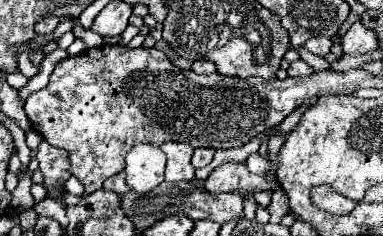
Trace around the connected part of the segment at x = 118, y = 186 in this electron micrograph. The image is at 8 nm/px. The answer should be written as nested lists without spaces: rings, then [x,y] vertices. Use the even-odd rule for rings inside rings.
[[[120,171],[120,173],[112,175],[112,177],[108,177],[108,179],[104,181],[102,189],[114,191],[114,193],[118,193],[118,195],[122,195],[124,191],[128,191],[128,185],[126,185],[126,175],[124,175],[124,171]]]

